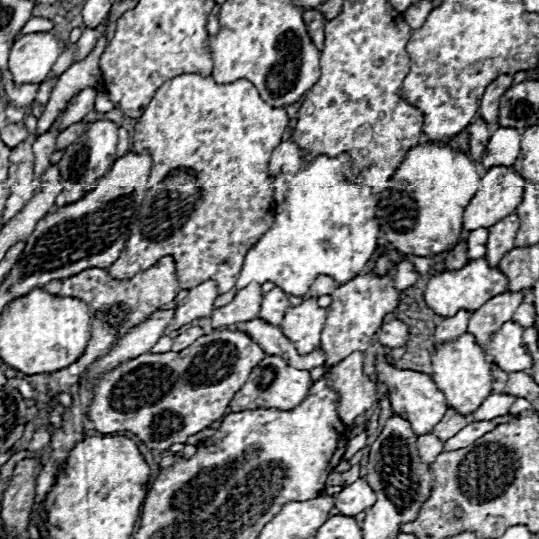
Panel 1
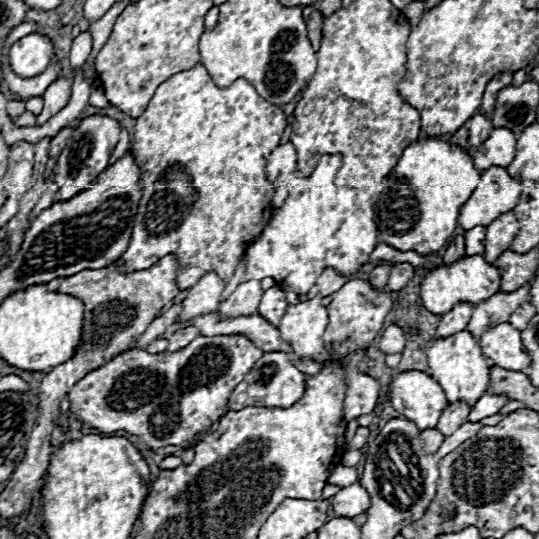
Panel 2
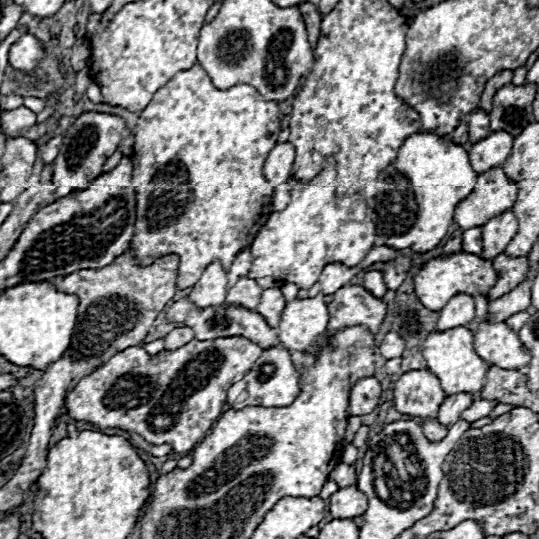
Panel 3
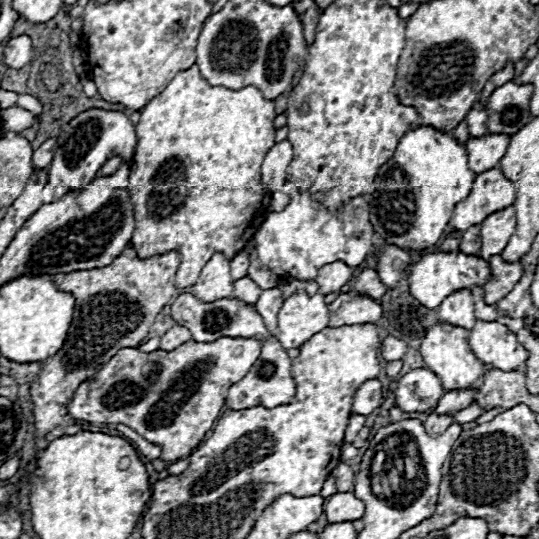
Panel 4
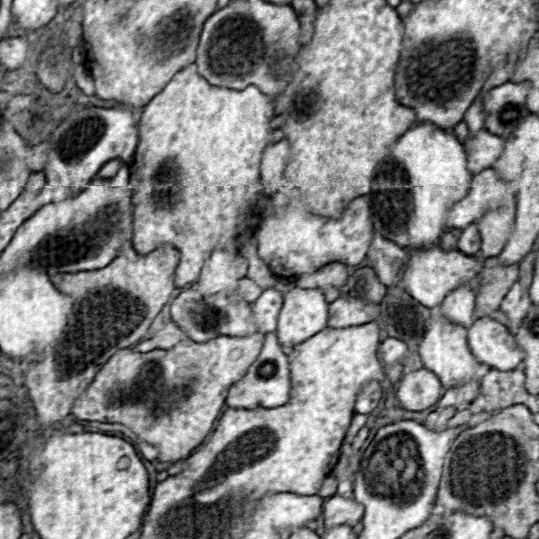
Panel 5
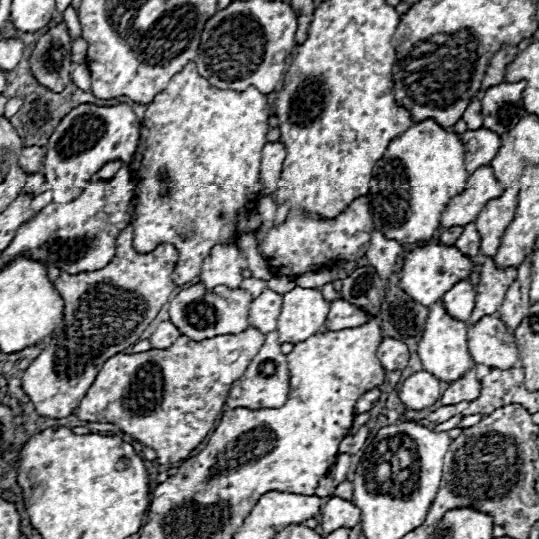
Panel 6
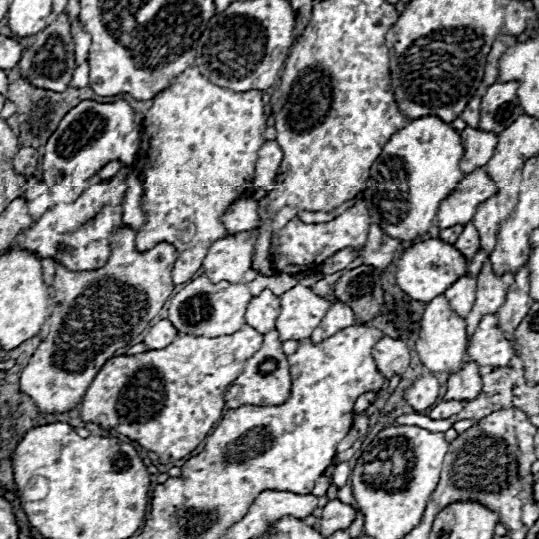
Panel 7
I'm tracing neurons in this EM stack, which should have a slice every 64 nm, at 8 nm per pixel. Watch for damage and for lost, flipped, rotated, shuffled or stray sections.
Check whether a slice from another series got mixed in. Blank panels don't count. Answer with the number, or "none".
none

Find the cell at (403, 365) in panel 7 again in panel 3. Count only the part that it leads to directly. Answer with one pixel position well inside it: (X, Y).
(392, 347)

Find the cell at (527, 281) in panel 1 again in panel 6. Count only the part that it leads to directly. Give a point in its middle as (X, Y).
(492, 288)

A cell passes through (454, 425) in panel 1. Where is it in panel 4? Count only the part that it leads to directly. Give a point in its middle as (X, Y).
(453, 402)

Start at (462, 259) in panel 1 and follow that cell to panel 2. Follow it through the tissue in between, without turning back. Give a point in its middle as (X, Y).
(456, 251)

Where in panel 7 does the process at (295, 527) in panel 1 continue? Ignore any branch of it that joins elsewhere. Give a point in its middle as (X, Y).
(272, 505)

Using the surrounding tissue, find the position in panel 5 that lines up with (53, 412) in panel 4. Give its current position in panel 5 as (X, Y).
(53, 412)

